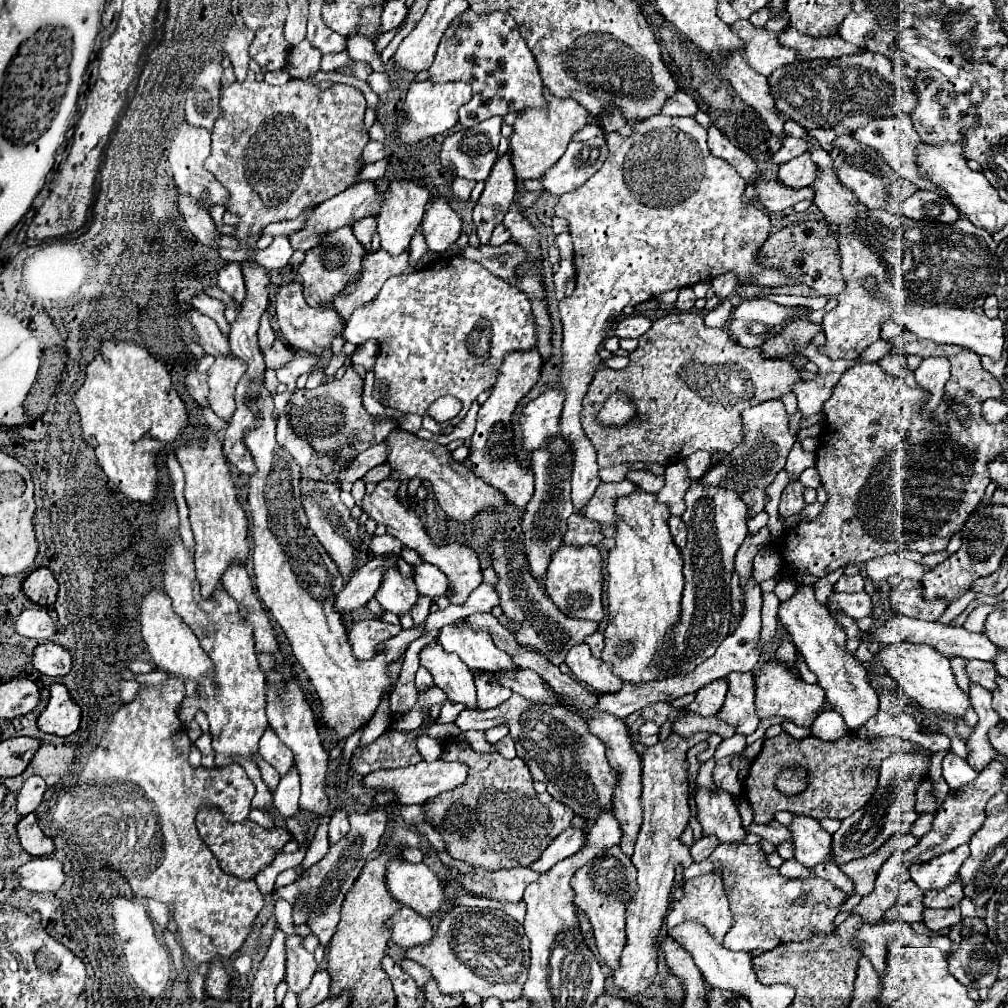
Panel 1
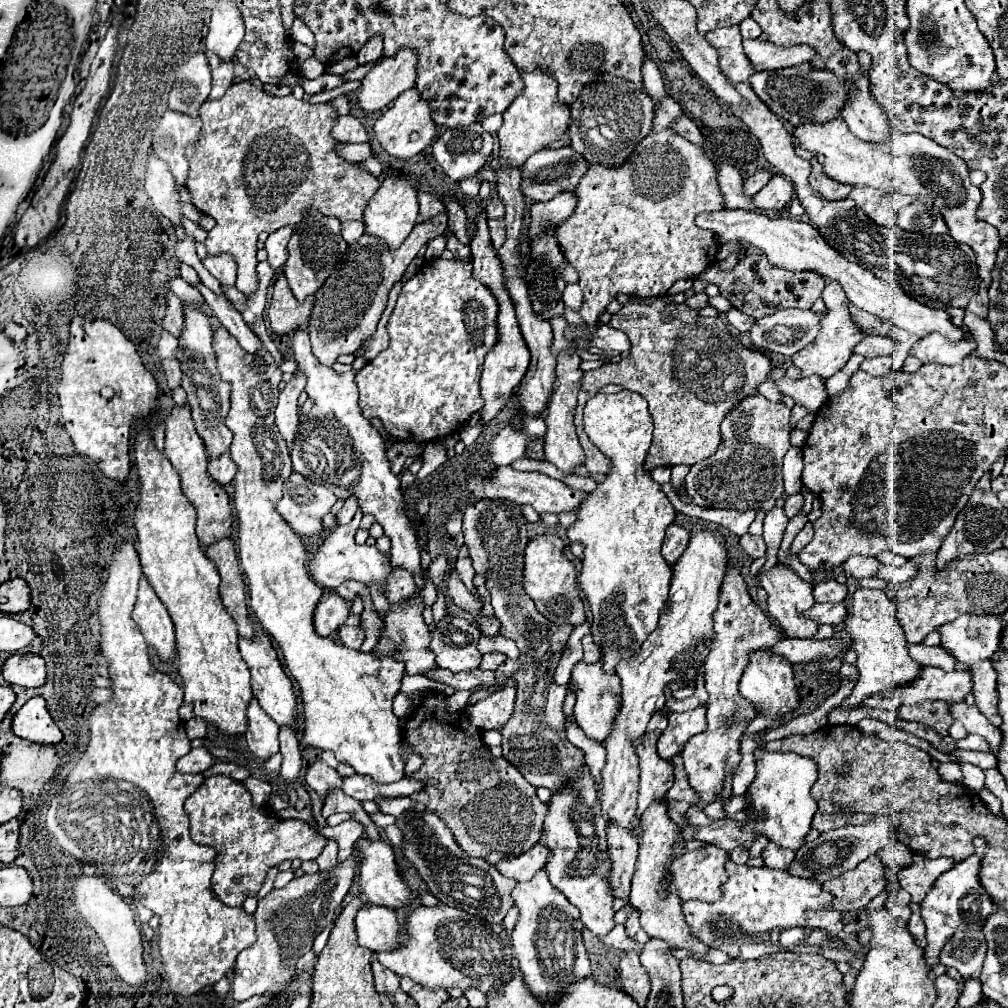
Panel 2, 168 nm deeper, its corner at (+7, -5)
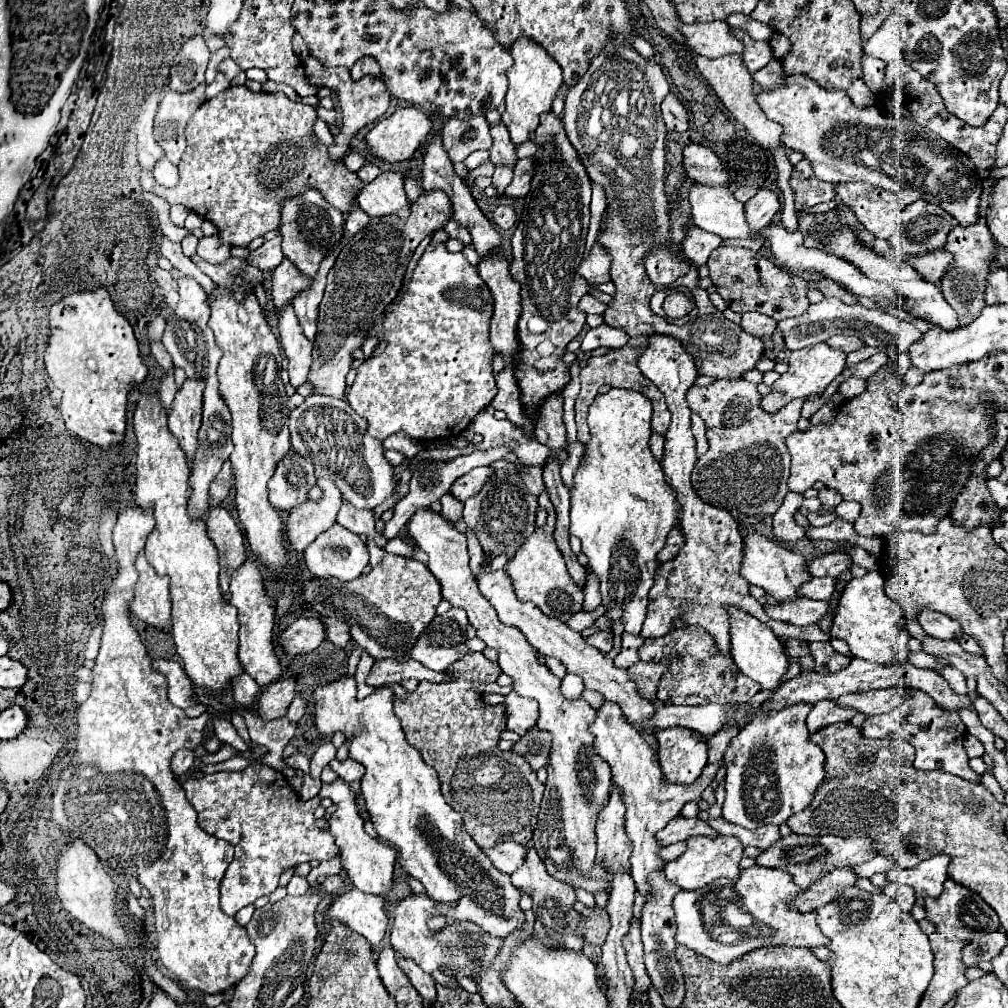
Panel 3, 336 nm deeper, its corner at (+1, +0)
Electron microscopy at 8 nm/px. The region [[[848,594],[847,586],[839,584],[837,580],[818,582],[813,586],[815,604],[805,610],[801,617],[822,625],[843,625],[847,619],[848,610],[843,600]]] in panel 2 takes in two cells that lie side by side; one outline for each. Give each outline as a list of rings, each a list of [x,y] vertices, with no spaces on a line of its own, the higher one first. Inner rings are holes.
[[[837,580],[818,582],[813,586],[813,598],[815,603],[843,602],[848,594],[847,586],[839,584]]]
[[[843,602],[815,603],[811,608],[805,610],[801,617],[812,620],[813,623],[822,625],[843,625],[847,619],[848,610]]]

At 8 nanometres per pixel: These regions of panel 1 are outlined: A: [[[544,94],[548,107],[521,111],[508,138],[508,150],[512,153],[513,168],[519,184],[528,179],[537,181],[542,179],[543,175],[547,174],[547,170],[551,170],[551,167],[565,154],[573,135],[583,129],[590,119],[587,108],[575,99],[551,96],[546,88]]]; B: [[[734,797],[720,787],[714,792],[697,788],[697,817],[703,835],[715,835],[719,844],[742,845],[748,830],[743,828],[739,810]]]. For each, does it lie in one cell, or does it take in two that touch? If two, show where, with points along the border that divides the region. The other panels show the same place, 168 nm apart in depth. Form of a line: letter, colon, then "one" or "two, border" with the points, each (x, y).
A: one
B: one

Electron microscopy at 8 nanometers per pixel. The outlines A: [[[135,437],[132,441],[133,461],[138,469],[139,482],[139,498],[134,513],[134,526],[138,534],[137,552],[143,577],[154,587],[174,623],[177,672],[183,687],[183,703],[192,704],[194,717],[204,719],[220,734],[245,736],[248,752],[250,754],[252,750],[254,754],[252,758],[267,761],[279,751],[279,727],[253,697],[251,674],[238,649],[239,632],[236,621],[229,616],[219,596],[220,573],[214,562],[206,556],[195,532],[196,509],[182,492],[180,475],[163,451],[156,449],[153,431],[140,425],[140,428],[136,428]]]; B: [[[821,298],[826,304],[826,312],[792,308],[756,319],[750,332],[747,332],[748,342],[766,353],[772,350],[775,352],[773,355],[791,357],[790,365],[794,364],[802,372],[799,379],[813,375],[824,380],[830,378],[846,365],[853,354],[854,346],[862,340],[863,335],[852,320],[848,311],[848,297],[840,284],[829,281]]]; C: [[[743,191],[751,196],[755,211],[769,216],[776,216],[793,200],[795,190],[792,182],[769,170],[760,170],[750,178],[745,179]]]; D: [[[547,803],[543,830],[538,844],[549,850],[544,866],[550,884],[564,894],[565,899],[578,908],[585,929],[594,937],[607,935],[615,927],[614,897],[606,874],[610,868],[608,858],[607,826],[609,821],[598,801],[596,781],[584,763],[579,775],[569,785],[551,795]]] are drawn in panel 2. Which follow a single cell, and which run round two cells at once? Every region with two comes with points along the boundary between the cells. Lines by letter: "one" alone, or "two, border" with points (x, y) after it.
A: two, border (253, 697), (246, 707), (247, 721), (244, 735)
B: two, border (826, 312), (820, 321), (820, 329), (815, 338), (790, 356)
C: two, border (774, 173), (763, 186), (751, 196)
D: one

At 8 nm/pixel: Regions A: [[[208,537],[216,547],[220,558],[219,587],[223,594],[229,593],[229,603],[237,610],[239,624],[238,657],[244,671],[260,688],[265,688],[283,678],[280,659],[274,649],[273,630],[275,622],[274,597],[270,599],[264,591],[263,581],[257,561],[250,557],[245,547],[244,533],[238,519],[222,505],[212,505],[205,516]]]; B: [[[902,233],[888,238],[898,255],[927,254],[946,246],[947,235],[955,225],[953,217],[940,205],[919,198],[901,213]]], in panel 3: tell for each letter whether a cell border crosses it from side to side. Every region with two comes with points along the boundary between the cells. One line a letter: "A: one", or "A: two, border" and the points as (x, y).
A: two, border (249, 556), (231, 575), (228, 583), (229, 592)
B: one

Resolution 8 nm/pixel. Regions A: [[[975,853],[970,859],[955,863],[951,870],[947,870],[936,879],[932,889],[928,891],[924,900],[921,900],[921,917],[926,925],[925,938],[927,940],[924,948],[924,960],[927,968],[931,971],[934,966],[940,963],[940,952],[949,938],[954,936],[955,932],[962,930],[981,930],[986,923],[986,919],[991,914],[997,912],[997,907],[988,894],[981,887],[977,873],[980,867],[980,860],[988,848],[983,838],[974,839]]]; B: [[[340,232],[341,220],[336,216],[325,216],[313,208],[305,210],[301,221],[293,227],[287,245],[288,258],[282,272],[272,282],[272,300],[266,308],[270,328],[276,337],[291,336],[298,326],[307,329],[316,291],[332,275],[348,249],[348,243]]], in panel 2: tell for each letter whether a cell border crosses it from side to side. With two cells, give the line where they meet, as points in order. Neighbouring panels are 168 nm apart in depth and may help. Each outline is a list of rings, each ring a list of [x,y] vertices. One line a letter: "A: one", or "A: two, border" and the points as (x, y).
A: one
B: two, border (281, 272), (292, 294), (297, 299), (303, 300), (309, 294), (314, 295)

